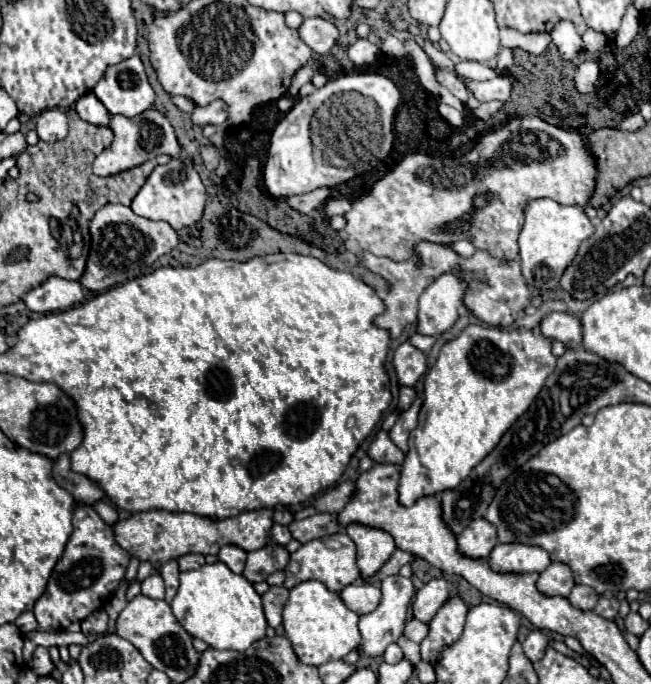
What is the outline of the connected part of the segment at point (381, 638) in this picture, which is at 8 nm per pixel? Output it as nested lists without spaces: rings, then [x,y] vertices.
[[[386,577],[382,583],[380,583],[380,589],[382,589],[382,601],[378,605],[376,611],[368,613],[368,615],[362,615],[360,617],[360,633],[362,633],[362,651],[370,657],[376,657],[376,655],[382,655],[384,649],[390,645],[390,643],[396,643],[396,639],[402,635],[404,631],[404,623],[406,623],[406,615],[408,615],[408,607],[412,603],[412,597],[416,593],[412,581],[408,577]]]

